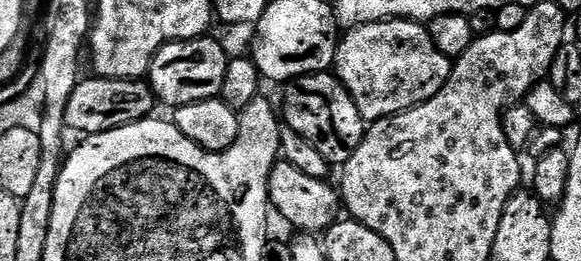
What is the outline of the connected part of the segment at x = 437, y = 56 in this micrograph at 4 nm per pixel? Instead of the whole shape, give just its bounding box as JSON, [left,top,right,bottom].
[335,19,453,123]

